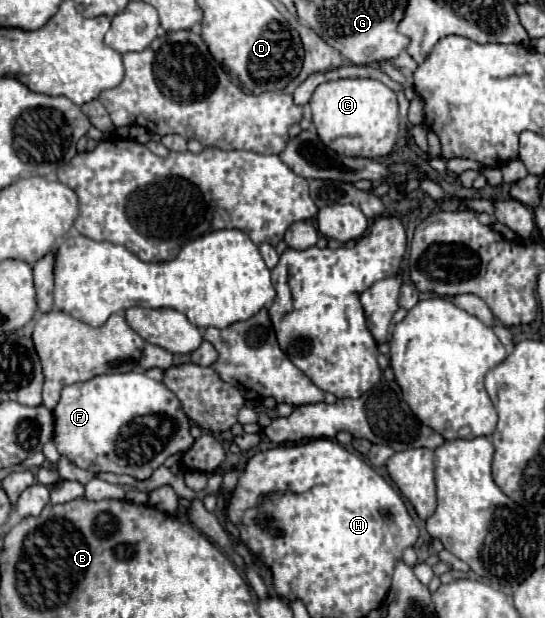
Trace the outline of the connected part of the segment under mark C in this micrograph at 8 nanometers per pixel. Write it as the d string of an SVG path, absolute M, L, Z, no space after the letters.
M337 79L321 83L311 97L313 125L319 139L339 155L357 155L367 159L391 153L397 131L399 111L395 93L375 79Z

